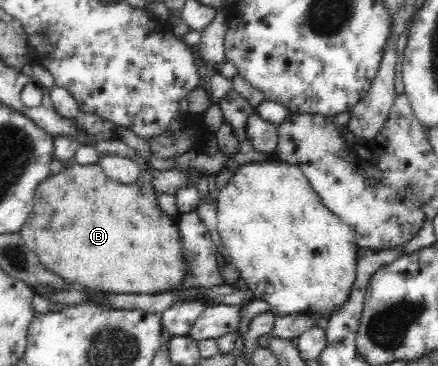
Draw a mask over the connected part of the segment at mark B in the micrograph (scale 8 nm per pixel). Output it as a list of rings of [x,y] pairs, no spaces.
[[[73,162],[70,167],[64,167],[57,174],[50,174],[41,180],[33,193],[33,207],[31,213],[27,217],[25,224],[19,231],[20,236],[25,243],[25,246],[37,255],[39,262],[45,270],[53,272],[57,277],[61,277],[68,283],[78,284],[83,289],[99,291],[111,294],[161,294],[168,290],[173,290],[176,286],[182,283],[182,280],[187,276],[187,267],[182,259],[180,238],[178,226],[175,219],[172,221],[167,215],[163,215],[159,206],[157,206],[157,198],[155,191],[149,183],[142,182],[139,178],[136,182],[130,184],[122,184],[118,181],[113,181],[109,176],[105,175],[104,169],[98,164],[82,165]]]

